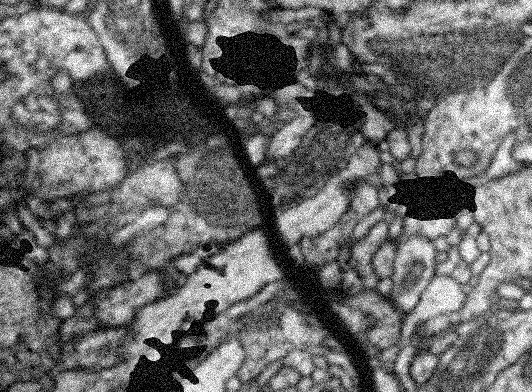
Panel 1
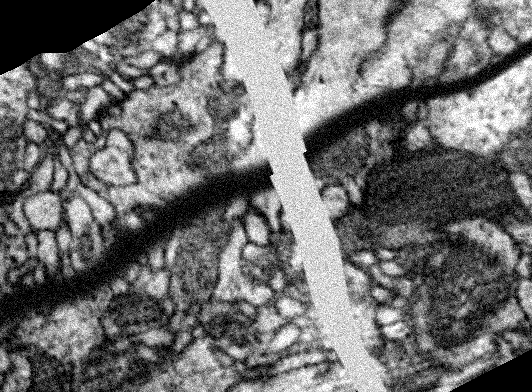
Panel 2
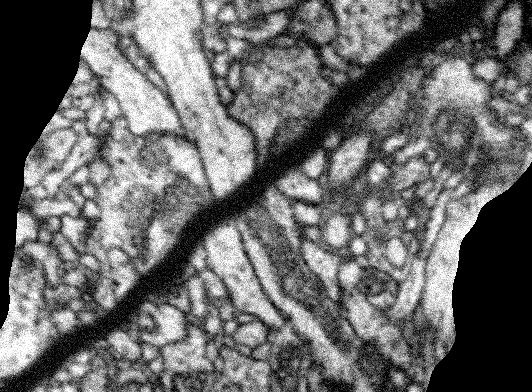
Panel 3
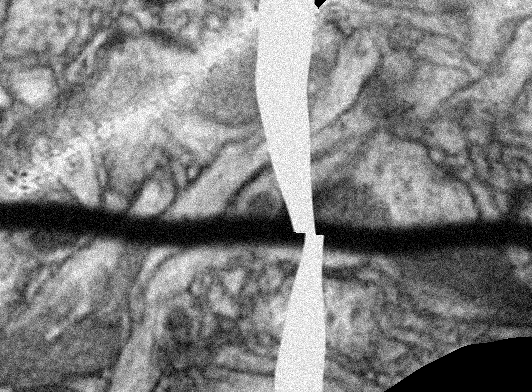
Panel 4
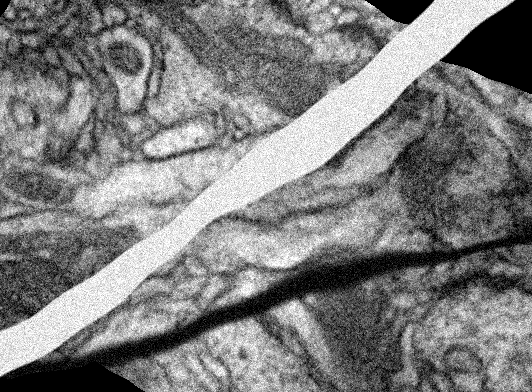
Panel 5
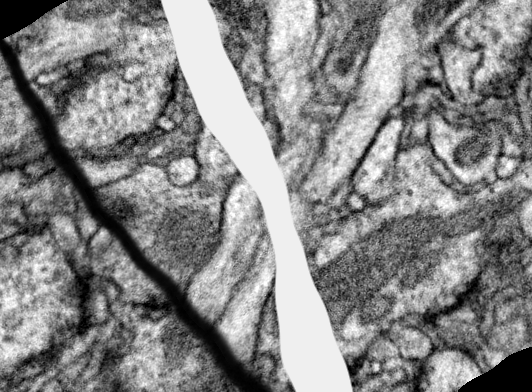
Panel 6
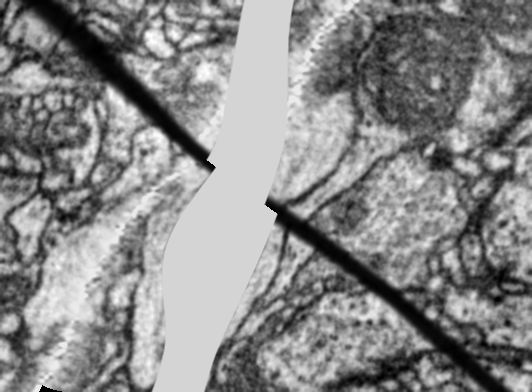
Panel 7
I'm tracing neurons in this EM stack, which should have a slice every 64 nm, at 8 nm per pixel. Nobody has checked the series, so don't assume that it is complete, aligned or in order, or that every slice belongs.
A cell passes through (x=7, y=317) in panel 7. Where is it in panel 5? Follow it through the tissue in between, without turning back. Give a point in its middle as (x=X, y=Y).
(x=8, y=209)

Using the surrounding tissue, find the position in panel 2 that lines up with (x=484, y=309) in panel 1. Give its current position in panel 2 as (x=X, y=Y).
(x=7, y=213)

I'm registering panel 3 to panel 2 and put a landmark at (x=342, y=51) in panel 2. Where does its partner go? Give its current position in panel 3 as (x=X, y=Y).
(x=185, y=56)

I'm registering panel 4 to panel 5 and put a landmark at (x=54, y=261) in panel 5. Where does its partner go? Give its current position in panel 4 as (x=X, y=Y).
(x=93, y=311)

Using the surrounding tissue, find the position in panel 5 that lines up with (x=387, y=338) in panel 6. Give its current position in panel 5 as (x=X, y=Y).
(x=309, y=20)

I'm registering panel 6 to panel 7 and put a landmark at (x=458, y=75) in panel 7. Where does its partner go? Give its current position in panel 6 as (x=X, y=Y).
(x=176, y=383)

